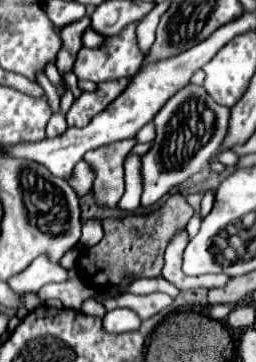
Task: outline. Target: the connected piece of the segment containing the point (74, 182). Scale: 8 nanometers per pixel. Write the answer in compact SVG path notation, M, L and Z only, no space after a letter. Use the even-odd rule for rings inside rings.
M79 162L71 174L71 178L67 178L69 186L75 190L75 194L79 198L83 198L89 190L91 190L91 184L93 184L93 174L89 170L89 166L85 162Z

